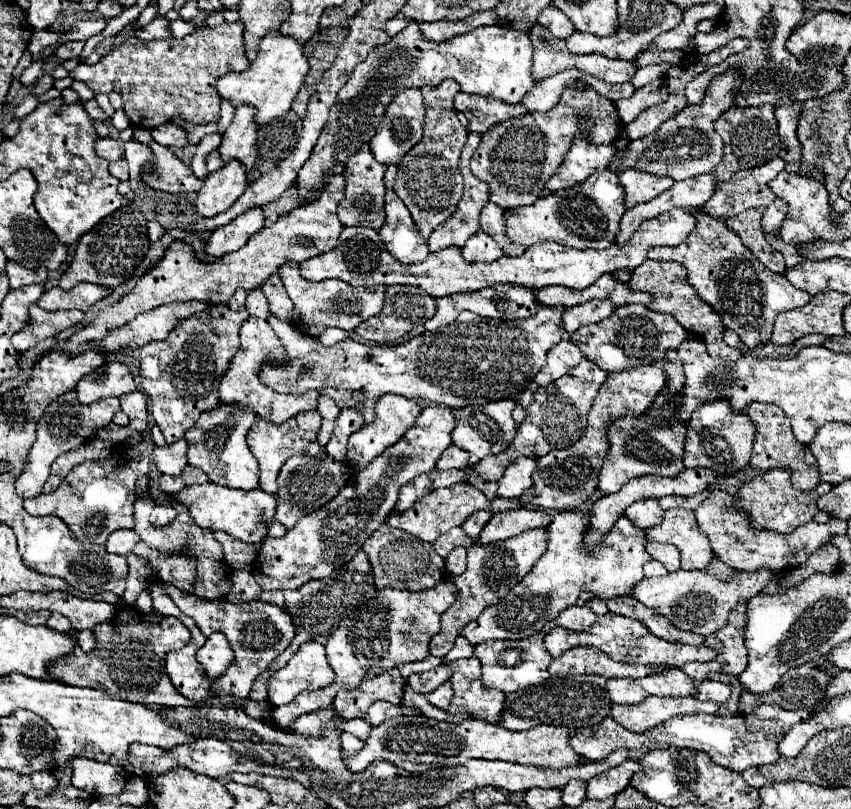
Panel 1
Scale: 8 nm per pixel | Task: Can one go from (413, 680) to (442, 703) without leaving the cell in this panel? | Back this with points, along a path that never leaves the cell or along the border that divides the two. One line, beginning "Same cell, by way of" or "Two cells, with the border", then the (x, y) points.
Two cells, with the border (425, 696), (426, 693), (434, 691), (434, 689), (438, 689), (440, 685), (443, 685), (444, 683), (446, 683), (446, 681), (449, 681)

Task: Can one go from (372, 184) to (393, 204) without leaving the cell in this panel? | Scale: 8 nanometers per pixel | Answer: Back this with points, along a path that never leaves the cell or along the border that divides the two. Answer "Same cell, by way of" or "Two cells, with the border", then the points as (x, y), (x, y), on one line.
Two cells, with the border (379, 231), (386, 222), (385, 185), (383, 182), (383, 178), (387, 166)

